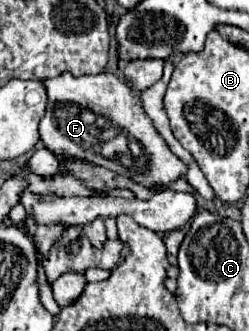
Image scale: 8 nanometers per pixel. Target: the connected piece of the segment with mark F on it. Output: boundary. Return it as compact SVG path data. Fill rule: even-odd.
M61 74L59 78L49 78L43 84L47 88L49 102L39 124L39 134L41 142L51 152L65 152L85 158L143 186L167 184L185 176L187 166L169 150L165 140L153 128L151 118L143 112L139 96L133 94L121 78L113 74L79 78ZM103 118L111 122L109 128L103 128ZM121 136L125 136L125 146L121 144ZM111 144L115 150L111 150Z

